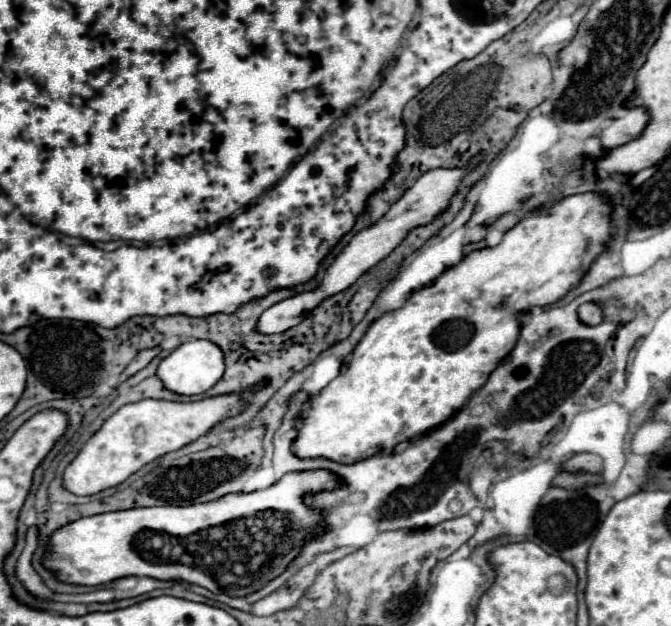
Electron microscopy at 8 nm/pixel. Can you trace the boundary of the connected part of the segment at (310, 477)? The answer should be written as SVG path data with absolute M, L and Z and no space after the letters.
M302 470L302 472L290 472L286 474L282 480L278 480L276 484L264 488L264 490L256 490L256 492L242 492L242 494L226 494L220 496L212 502L204 502L204 504L190 504L190 506L160 506L160 508L132 508L132 510L122 510L122 512L106 512L106 514L98 514L98 516L88 516L88 518L80 518L76 522L72 522L70 526L62 526L60 530L54 532L52 536L52 544L50 550L44 556L44 566L52 572L58 574L58 578L62 582L68 584L84 584L84 586L100 586L100 584L112 584L118 578L126 578L126 576L150 576L156 580L180 580L180 582L188 582L188 584L196 584L202 586L206 590L210 590L212 594L226 594L232 598L244 598L256 590L260 590L262 586L266 586L270 580L278 578L292 560L296 560L304 548L304 544L314 538L314 536L322 536L324 534L324 512L318 508L312 508L306 504L306 496L314 496L320 492L330 492L334 488L338 488L342 484L340 476L330 472L330 470Z

